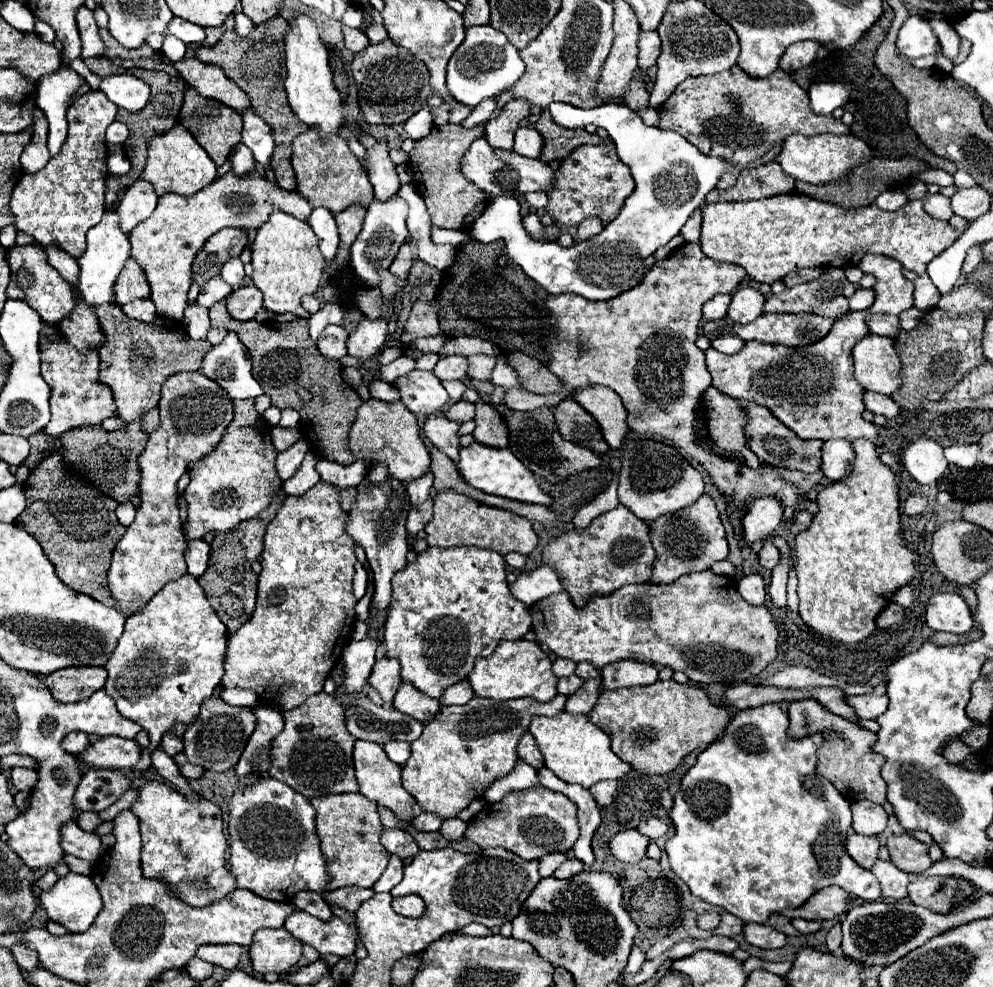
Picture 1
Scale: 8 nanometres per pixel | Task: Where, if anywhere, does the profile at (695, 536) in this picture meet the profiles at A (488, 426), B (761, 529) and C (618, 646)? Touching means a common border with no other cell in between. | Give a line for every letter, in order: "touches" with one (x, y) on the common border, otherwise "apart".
A: apart
B: apart
C: touches (679, 577)

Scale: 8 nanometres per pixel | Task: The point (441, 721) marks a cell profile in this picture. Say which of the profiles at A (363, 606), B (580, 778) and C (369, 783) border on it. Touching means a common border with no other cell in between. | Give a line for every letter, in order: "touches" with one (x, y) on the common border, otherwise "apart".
A: apart
B: touches (542, 715)
C: touches (408, 791)

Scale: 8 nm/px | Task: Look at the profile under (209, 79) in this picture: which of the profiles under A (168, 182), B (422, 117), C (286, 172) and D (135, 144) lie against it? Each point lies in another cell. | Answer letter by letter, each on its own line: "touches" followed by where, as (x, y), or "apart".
A: apart
B: apart
C: touches (228, 76)
D: touches (184, 80)

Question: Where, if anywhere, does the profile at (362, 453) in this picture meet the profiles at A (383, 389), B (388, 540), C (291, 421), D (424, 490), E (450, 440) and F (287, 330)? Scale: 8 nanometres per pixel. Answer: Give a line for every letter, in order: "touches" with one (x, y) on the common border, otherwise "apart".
A: touches (384, 401)
B: touches (397, 479)
C: apart
D: touches (417, 478)
E: touches (423, 436)
F: touches (349, 430)

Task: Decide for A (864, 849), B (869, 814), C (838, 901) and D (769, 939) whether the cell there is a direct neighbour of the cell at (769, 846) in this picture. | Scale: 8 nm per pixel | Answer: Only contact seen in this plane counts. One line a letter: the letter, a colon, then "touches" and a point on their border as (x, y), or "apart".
A: touches (851, 856)
B: touches (852, 816)
C: touches (814, 893)
D: touches (755, 923)

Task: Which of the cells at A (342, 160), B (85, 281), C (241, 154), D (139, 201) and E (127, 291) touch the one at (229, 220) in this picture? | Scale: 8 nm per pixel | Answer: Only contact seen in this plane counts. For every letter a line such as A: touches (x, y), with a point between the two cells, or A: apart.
A: touches (306, 198)
B: touches (130, 245)
C: touches (244, 173)
D: touches (146, 217)
E: touches (145, 274)

